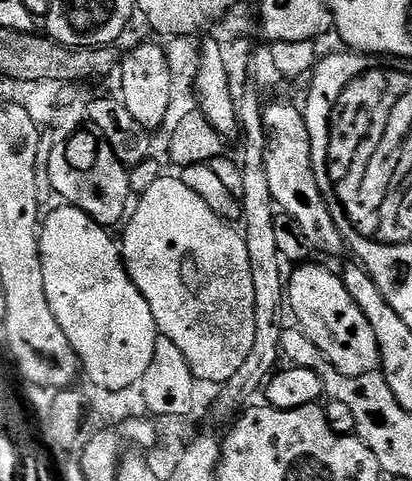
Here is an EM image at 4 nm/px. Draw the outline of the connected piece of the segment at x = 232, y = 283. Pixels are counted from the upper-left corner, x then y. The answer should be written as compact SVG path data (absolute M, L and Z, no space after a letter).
M177 176L152 182L136 205L137 201L125 222L126 234L120 237L126 272L144 295L158 324L159 334L180 347L180 355L188 359L188 367L192 367L195 378L199 382L211 381L216 387L221 386L240 371L255 343L255 288L243 234L218 218L212 207L208 207L196 191L188 191Z

